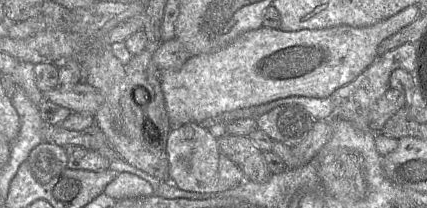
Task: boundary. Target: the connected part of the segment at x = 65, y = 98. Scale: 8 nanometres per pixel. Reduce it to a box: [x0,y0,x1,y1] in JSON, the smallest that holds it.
[43,82,102,116]

